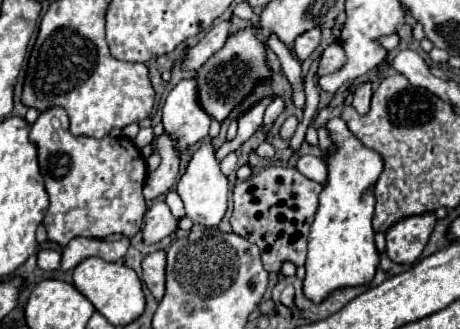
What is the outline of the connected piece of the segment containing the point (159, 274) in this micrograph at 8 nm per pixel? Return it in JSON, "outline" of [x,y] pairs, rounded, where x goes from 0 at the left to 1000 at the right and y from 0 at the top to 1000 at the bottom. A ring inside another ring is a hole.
{"outline":[[[333,766],[311,790],[311,857],[328,881],[333,906],[350,918],[359,894],[359,766]]]}

